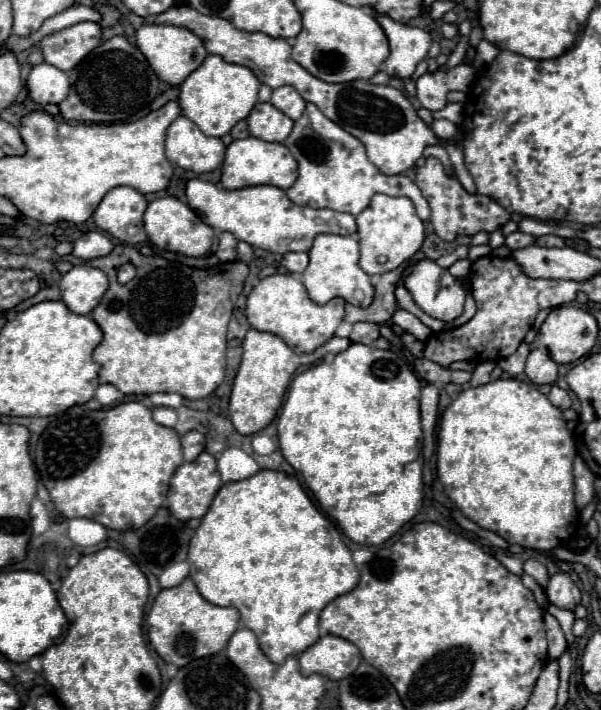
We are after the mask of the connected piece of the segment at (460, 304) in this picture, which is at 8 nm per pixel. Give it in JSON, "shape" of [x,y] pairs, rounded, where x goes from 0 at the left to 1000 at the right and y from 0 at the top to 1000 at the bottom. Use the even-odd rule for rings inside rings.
{"shape":[[[702,365],[676,390],[676,407],[686,413],[696,432],[715,446],[755,452],[772,438],[775,413],[745,379],[729,376],[715,365]]]}

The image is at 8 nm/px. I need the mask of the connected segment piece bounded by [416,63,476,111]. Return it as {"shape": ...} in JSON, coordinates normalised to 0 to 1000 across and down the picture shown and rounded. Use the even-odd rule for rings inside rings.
{"shape":[[[765,89],[745,100],[729,97],[722,103],[705,103],[692,114],[692,139],[702,151],[715,156],[732,156],[735,151],[742,151],[742,134],[749,128],[779,128],[789,106],[792,97],[779,94],[775,89]]]}

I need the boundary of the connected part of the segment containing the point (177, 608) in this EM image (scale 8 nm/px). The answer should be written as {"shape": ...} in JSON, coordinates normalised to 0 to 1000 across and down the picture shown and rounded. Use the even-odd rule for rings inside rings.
{"shape":[[[316,813],[286,830],[270,830],[256,844],[256,852],[241,873],[250,911],[276,934],[290,934],[296,939],[306,939],[323,928],[366,920],[396,883],[399,883],[399,863],[389,855],[363,855],[346,849],[329,835]]]}

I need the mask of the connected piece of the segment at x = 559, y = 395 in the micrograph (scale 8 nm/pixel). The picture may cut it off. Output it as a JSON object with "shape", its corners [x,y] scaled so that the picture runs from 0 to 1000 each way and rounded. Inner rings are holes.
{"shape":[[[918,542],[918,548],[915,548],[915,554],[912,554],[912,562],[918,565],[918,570],[925,570],[928,576],[945,576],[948,570],[952,570],[952,562],[948,562],[948,556],[945,556],[945,551],[938,551],[938,548],[932,548],[928,542]]]}

